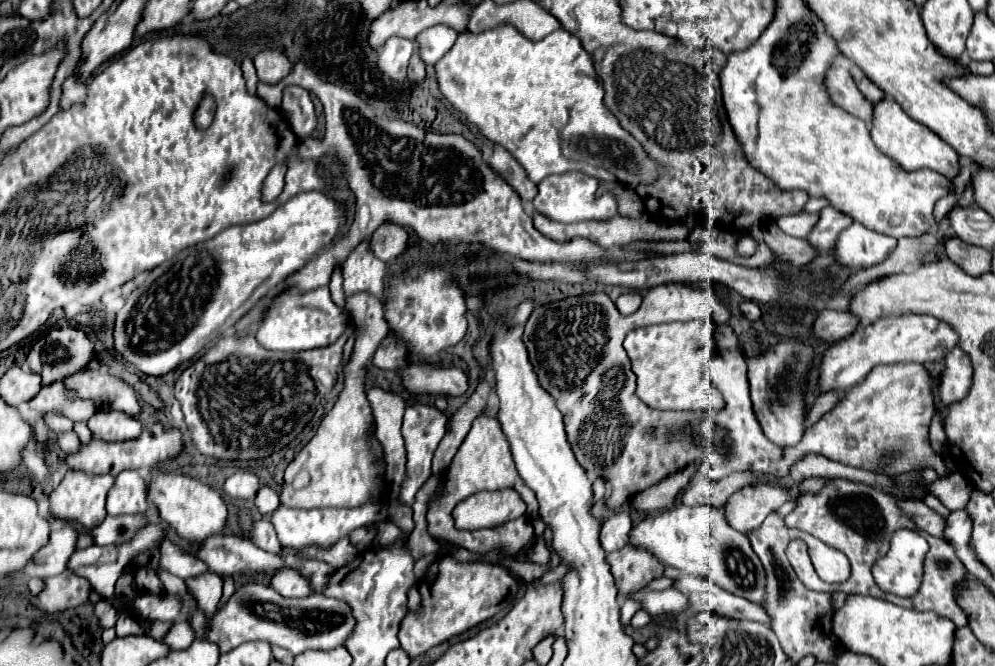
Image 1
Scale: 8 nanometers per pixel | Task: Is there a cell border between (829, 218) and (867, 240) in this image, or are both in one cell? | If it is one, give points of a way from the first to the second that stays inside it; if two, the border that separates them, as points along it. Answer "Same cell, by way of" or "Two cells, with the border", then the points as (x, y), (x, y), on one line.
Two cells, with the border (832, 251), (833, 245), (836, 244), (837, 237), (846, 228), (848, 228), (848, 226), (852, 224), (852, 222), (855, 221)

